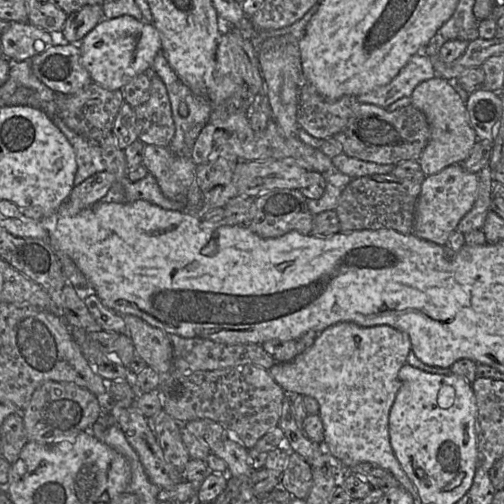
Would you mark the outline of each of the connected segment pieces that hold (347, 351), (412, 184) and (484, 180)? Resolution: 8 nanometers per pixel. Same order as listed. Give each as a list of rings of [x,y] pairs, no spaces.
[[[338,322],[319,333],[313,345],[304,353],[297,355],[292,361],[286,363],[275,363],[269,373],[274,381],[287,393],[287,395],[311,396],[319,403],[319,413],[324,427],[323,446],[326,451],[337,458],[344,467],[350,467],[357,463],[369,462],[390,472],[390,465],[397,462],[389,438],[389,415],[396,395],[401,387],[398,378],[400,368],[406,363],[407,356],[411,350],[410,338],[407,333],[389,325],[376,325],[363,327],[353,322]]]
[[[420,169],[404,178],[381,174],[353,179],[342,191],[335,208],[340,232],[387,228],[403,234],[413,233],[414,212],[425,177]]]
[[[489,164],[476,174],[478,178],[478,191],[472,209],[459,221],[456,229],[465,234],[472,230],[482,229],[487,213],[490,210],[492,199],[492,170]]]

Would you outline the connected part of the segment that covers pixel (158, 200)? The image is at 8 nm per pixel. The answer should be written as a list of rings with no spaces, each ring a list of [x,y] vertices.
[[[148,173],[143,179],[131,183],[125,187],[126,202],[146,200],[166,210],[183,211],[185,205],[172,201],[164,196],[155,177]]]

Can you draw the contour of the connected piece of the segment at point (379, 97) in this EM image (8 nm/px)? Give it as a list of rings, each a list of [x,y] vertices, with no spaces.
[[[416,53],[391,82],[358,96],[358,102],[387,108],[401,98],[411,97],[420,83],[437,77],[430,57]]]

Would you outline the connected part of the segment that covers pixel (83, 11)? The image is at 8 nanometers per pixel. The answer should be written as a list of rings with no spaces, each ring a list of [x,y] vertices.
[[[85,5],[68,14],[61,30],[64,41],[78,44],[103,18],[103,8],[100,5]]]

